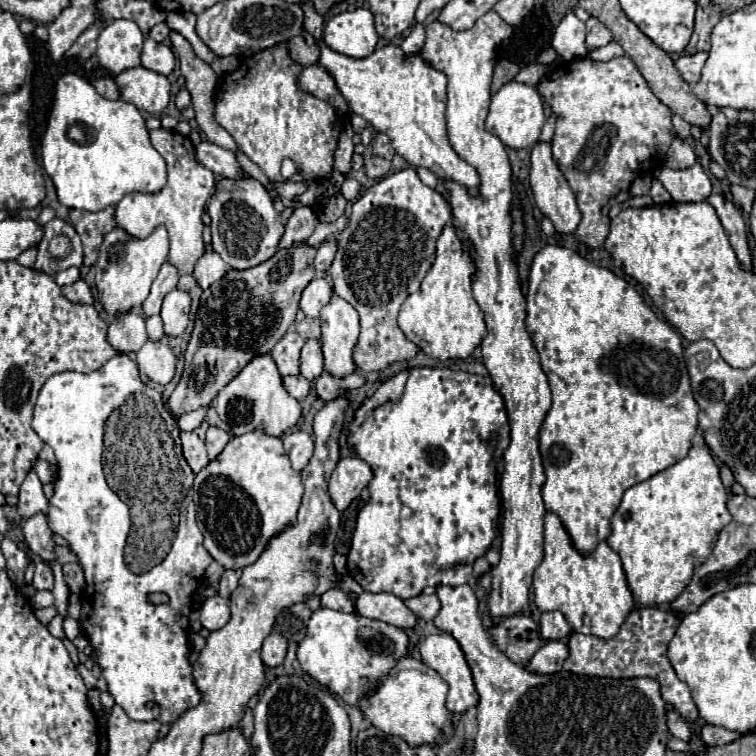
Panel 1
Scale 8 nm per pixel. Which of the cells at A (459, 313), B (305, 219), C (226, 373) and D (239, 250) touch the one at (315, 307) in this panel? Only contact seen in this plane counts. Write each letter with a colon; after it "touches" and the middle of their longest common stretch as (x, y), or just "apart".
A: apart
B: apart
C: touches (304, 289)
D: apart

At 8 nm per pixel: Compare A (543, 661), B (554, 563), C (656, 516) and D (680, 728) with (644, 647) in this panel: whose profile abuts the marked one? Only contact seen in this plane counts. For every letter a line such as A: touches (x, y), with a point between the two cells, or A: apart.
A: touches (567, 655)
B: touches (605, 637)
C: touches (651, 606)
D: touches (679, 714)

